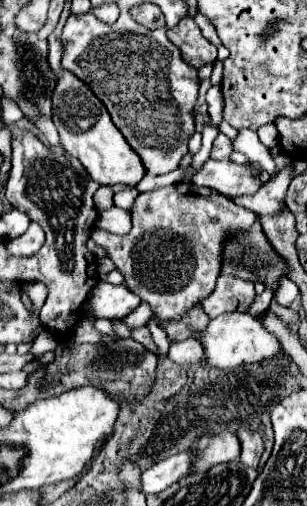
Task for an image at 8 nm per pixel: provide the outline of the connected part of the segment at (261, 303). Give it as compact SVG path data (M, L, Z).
M265 288L261 295L256 295L248 309L248 313L252 314L252 316L260 315L268 309L272 297L272 291L269 288Z

